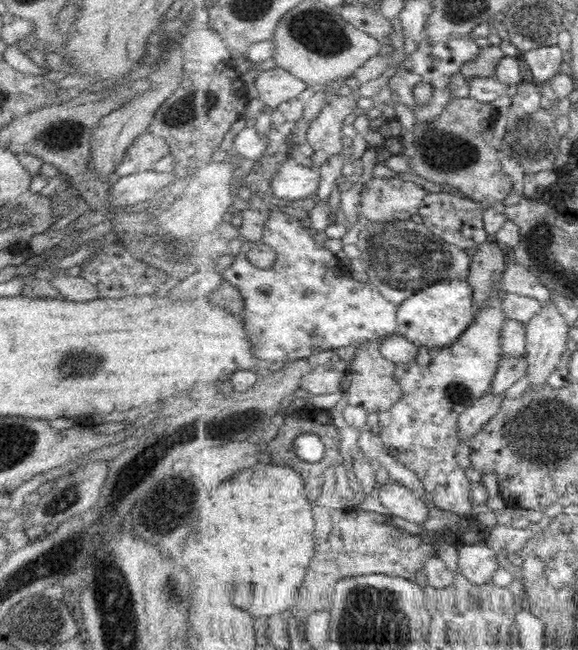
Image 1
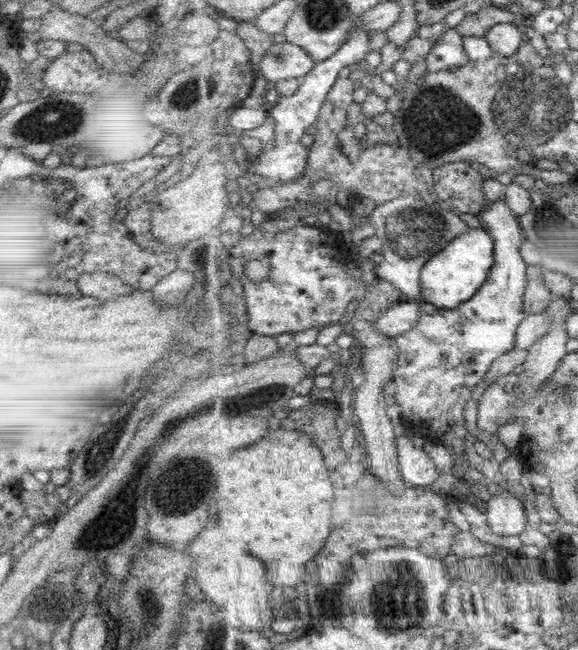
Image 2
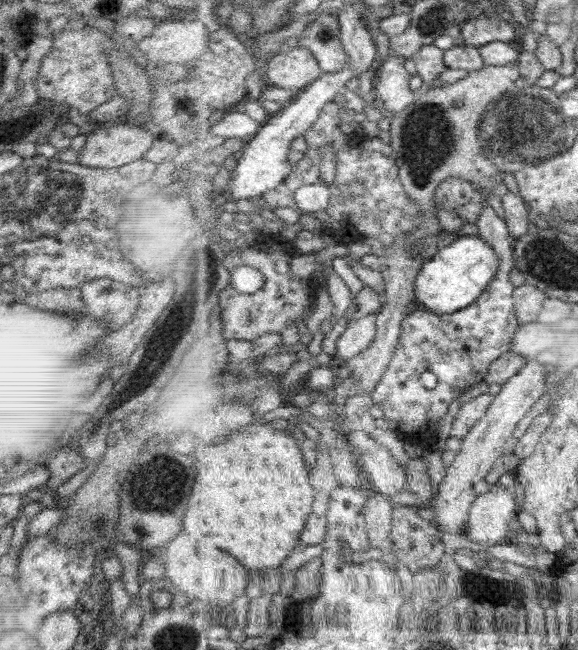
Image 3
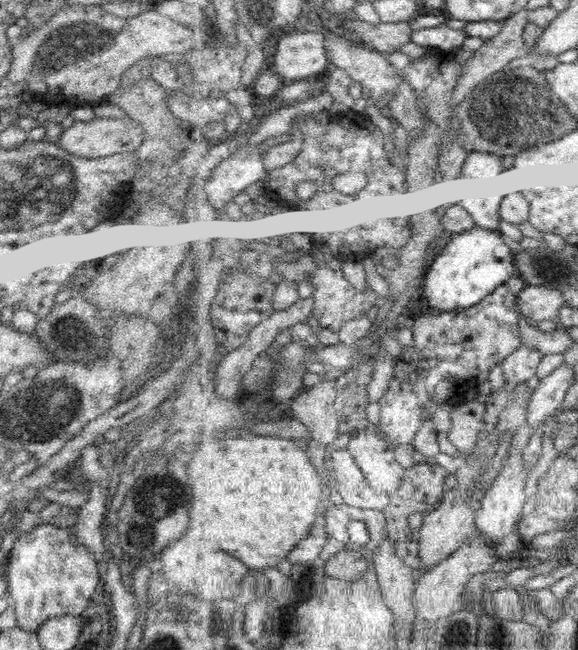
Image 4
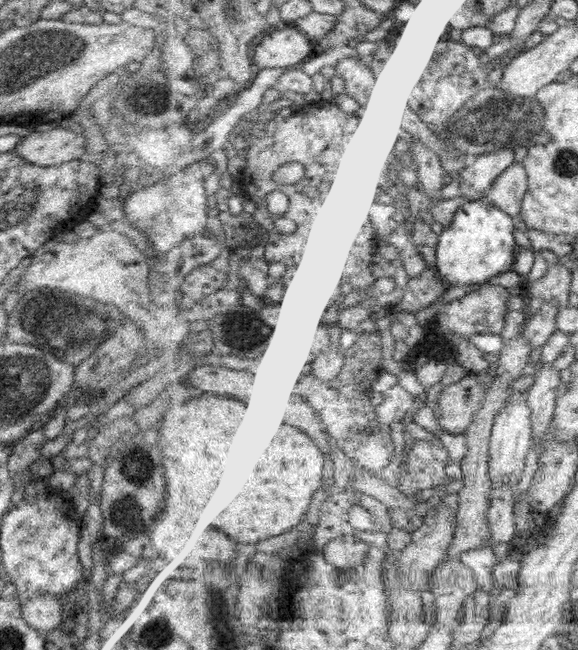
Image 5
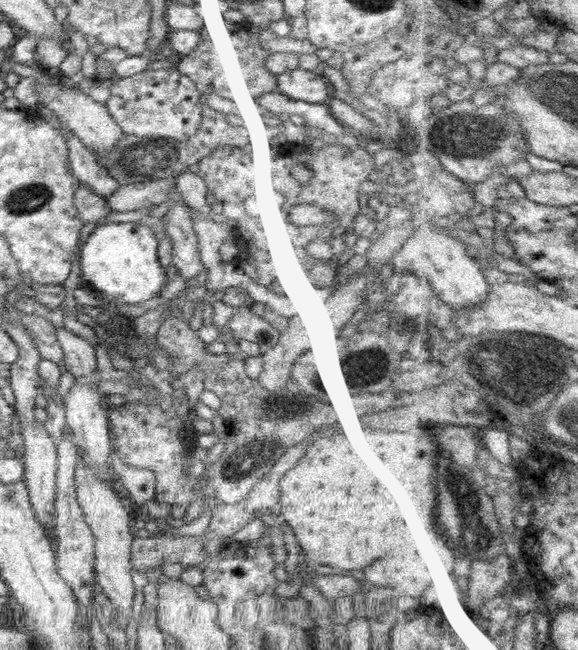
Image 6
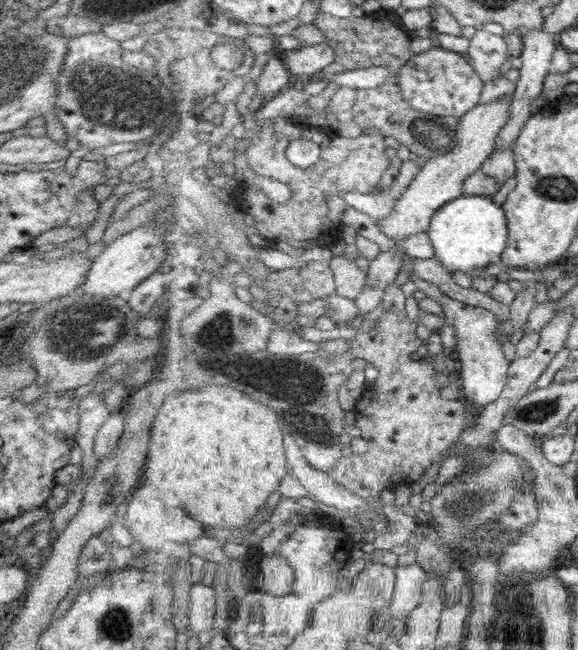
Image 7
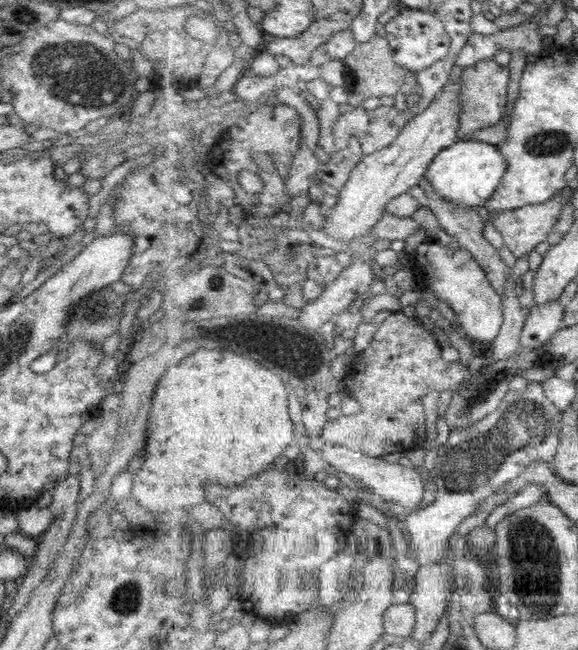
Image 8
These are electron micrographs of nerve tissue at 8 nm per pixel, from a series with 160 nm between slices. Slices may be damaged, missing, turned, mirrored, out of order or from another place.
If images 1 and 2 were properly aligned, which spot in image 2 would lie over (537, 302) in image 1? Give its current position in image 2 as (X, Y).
(549, 268)

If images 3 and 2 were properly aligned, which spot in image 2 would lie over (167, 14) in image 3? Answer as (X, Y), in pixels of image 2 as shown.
(165, 10)

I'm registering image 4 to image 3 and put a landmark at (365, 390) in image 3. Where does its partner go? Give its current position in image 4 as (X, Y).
(368, 403)

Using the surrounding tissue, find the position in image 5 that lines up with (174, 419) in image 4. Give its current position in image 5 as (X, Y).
(143, 387)

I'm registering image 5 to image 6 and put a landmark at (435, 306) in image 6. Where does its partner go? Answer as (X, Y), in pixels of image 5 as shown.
(158, 268)

